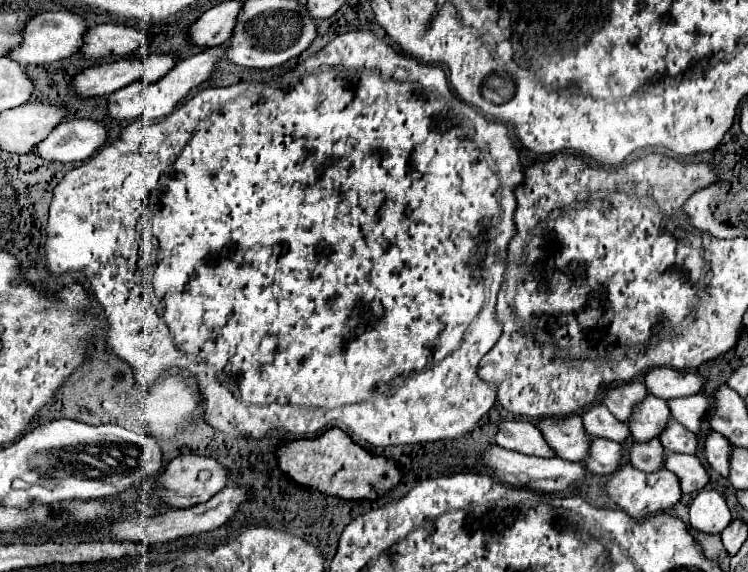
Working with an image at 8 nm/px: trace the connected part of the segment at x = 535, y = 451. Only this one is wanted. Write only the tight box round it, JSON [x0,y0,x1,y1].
[496,420,554,458]

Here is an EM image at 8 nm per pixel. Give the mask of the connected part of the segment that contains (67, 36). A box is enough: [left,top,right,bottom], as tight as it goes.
[6,12,88,66]

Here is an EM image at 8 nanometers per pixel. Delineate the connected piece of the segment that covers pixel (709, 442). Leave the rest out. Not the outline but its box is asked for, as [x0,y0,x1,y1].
[704,432,732,476]

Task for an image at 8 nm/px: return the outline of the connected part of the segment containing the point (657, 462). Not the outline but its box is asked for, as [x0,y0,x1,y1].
[630,438,664,472]

